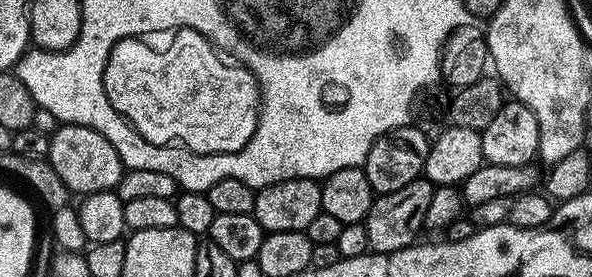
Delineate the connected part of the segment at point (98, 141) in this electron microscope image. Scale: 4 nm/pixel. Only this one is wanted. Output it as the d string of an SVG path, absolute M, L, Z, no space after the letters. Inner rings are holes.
M60 124L56 131L51 133L46 159L72 194L113 191L126 171L114 146L110 146L110 142L102 138L102 134L77 124Z

